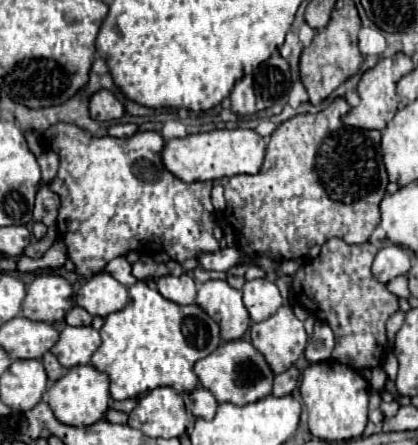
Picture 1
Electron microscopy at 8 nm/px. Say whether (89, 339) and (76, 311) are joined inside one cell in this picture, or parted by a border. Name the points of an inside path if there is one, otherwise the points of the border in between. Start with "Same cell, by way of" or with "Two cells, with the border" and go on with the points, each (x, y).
Two cells, with the border (65, 325), (74, 327), (91, 325)

